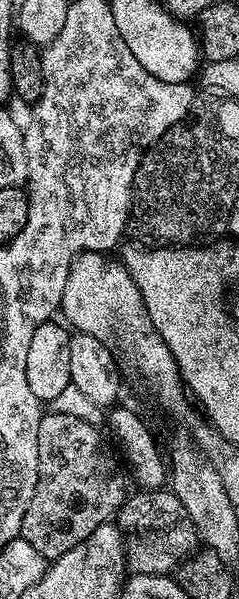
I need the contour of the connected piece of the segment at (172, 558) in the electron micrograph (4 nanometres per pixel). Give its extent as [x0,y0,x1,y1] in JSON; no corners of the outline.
[116,488,200,575]

